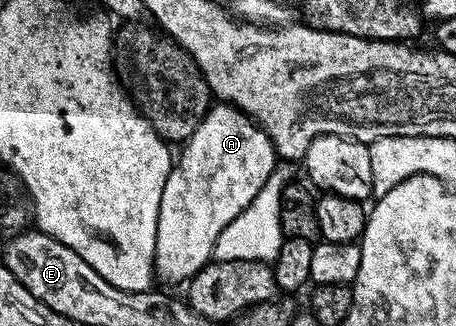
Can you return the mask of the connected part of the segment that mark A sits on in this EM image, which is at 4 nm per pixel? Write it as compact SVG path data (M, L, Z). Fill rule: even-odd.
M222 102L211 106L203 120L193 130L193 134L188 137L182 145L183 153L178 153L177 159L172 163L171 173L165 182L165 190L161 190L161 210L157 220L157 246L155 247L155 270L158 279L163 280L183 280L182 282L190 281L192 276L196 276L202 268L214 257L215 243L221 234L221 230L225 230L225 226L229 226L229 222L233 222L233 218L237 218L243 213L248 206L253 202L253 198L257 198L257 194L261 190L261 186L271 177L272 172L277 167L277 153L273 142L267 136L267 131L260 128L251 117L246 116L239 108L234 108L232 104L224 104Z

